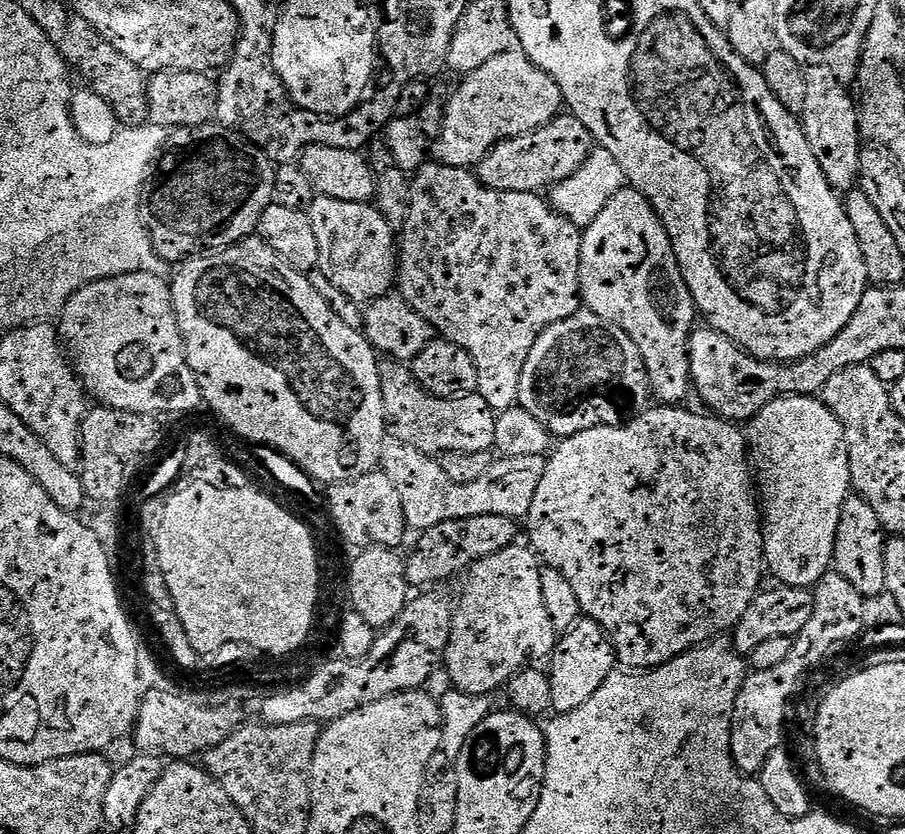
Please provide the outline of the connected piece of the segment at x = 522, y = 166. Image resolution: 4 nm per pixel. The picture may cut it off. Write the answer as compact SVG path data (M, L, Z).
M573 118L545 122L540 128L526 133L524 136L515 137L512 140L502 141L496 144L487 154L482 157L479 164L474 168L474 176L489 192L501 194L521 194L520 192L540 192L543 188L555 189L566 178L573 176L585 167L588 160L588 144L590 137L588 131L580 121Z

